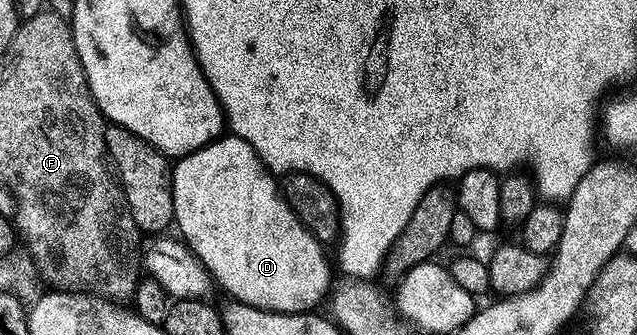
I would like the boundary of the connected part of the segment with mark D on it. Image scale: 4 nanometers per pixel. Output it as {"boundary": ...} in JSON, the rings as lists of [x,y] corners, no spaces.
{"boundary":[[[233,133],[223,134],[206,147],[192,152],[191,155],[181,156],[173,164],[172,178],[174,181],[174,223],[179,231],[177,234],[184,240],[186,246],[193,251],[194,256],[205,265],[207,271],[210,272],[211,280],[217,286],[219,283],[227,291],[227,296],[231,300],[238,300],[248,305],[259,307],[262,310],[295,314],[297,311],[313,312],[318,307],[316,306],[317,303],[322,298],[322,302],[327,298],[328,292],[332,287],[332,282],[330,283],[330,267],[332,271],[332,263],[331,260],[330,263],[326,260],[326,255],[322,252],[325,251],[323,244],[319,243],[316,237],[312,237],[312,233],[308,233],[308,229],[299,221],[296,213],[292,213],[292,209],[282,197],[279,180],[262,164],[260,157],[252,149],[252,145],[248,145],[248,141],[244,141],[240,136]]]}

